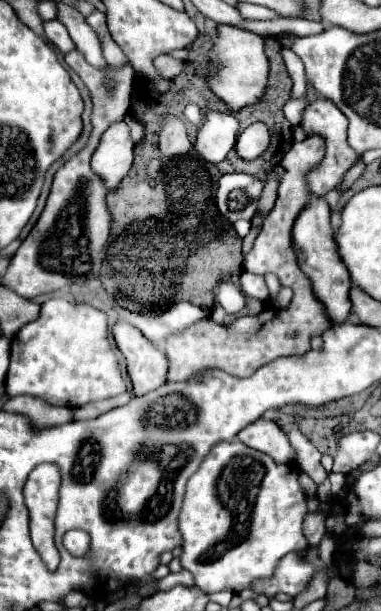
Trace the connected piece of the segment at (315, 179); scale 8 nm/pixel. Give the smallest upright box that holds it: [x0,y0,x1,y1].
[303,99,361,197]

